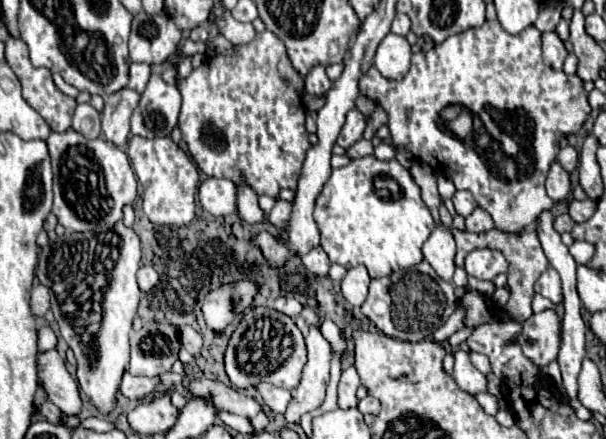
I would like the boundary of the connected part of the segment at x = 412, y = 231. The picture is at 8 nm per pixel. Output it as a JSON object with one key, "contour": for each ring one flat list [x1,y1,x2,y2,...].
{"contour":[[376,156,354,158,348,166,332,170,330,180,320,192,314,206,314,222,320,230,320,246,328,258,344,268,354,268,364,264,370,278,390,276,392,272,412,268,422,262,422,244,434,230,434,218,422,202,420,186,414,182,412,174,398,164,398,160,378,160]]}

